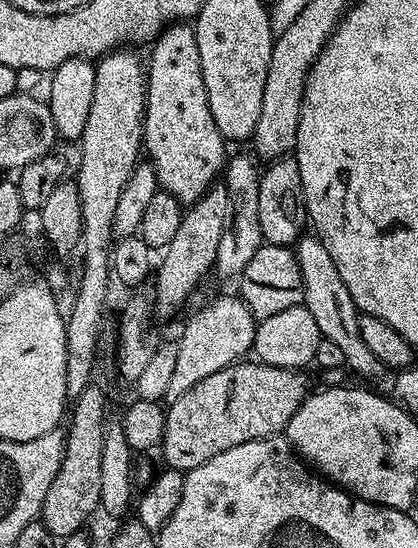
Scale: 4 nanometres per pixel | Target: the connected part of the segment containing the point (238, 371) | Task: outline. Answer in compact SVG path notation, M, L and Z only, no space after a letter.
M237 362L226 366L217 373L210 374L173 404L167 405L164 439L164 464L187 473L191 468L202 466L202 462L210 462L214 454L222 454L222 450L230 450L230 446L242 446L242 442L265 440L267 436L283 433L287 429L290 418L294 418L294 410L302 406L304 399L310 395L310 387L304 381L305 373L295 368L279 368L259 362Z

